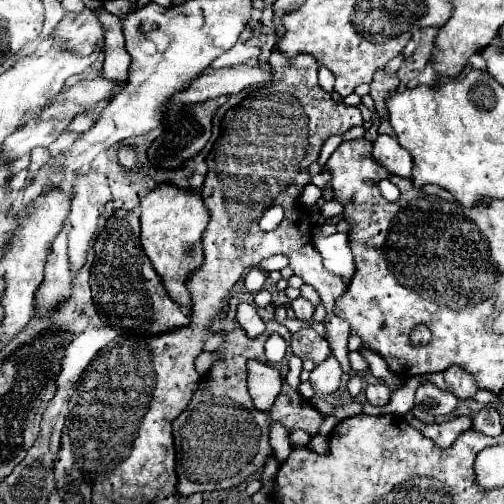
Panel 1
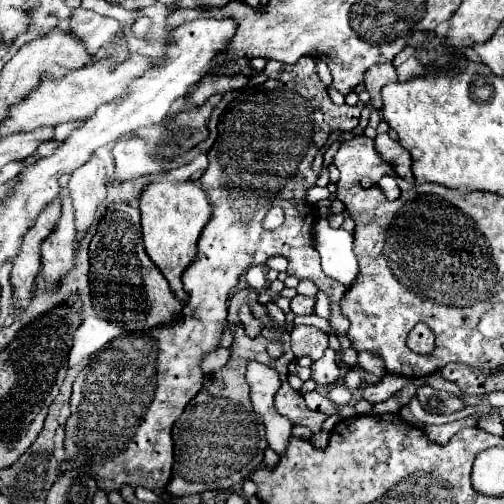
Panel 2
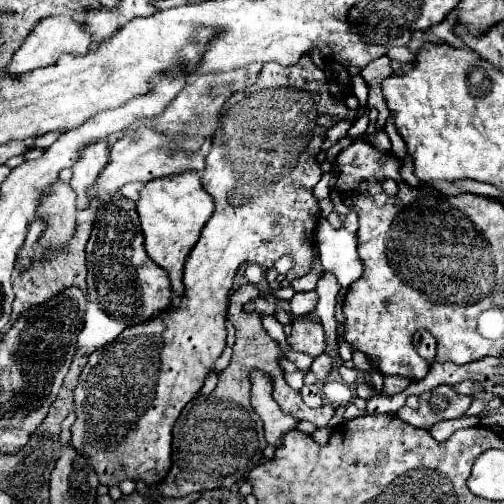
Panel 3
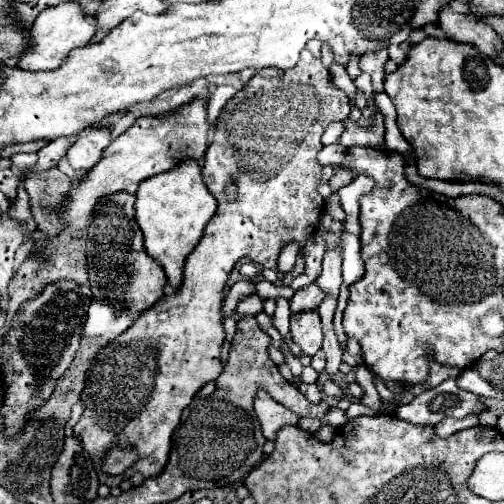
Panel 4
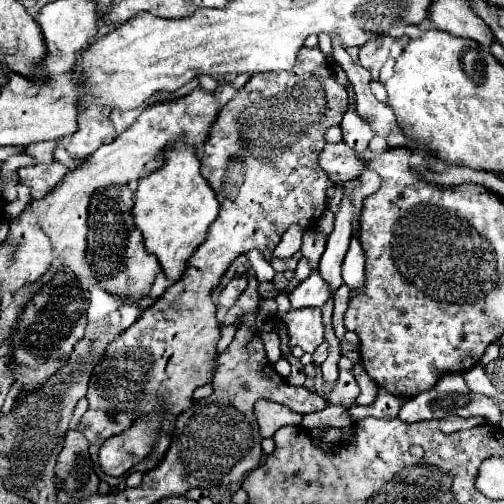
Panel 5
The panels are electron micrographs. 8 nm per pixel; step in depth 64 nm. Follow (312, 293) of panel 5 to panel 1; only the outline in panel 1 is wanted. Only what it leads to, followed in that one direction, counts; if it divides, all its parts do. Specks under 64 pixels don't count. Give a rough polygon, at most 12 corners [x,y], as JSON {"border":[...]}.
{"border":[[302,296],[290,306],[298,320],[310,320],[314,306]]}

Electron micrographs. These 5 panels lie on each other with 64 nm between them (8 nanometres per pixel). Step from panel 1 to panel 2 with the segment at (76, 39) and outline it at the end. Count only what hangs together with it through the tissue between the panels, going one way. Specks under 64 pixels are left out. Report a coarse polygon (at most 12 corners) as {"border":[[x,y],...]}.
{"border":[[86,8],[66,22],[92,56],[122,24]]}

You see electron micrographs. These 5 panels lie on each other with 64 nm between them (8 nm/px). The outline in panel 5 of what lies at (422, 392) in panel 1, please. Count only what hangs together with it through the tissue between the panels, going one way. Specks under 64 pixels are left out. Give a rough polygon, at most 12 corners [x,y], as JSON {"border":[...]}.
{"border":[[460,374],[404,402],[398,418],[420,422],[458,414],[498,424],[494,398],[470,392]]}

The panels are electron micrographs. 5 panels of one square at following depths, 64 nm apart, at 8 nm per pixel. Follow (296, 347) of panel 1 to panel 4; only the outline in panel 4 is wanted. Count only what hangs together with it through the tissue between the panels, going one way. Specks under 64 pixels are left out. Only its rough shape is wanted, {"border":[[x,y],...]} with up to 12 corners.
{"border":[[316,310],[290,316],[292,340],[314,356],[322,346]]}

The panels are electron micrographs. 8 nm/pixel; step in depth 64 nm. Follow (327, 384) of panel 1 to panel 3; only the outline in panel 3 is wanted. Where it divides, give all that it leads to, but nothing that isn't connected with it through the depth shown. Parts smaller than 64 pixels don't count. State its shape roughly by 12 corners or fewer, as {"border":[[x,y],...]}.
{"border":[[328,354],[316,356],[310,370],[326,380],[332,366]]}

